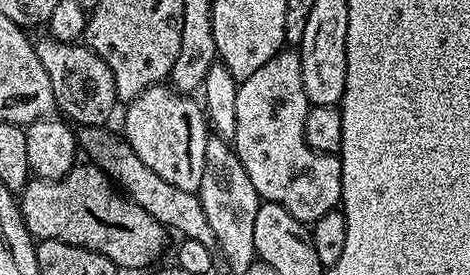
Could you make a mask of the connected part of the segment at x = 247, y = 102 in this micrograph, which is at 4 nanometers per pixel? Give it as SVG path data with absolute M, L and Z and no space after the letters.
M298 50L278 51L253 77L239 83L235 156L241 161L260 200L276 203L308 225L336 210L343 198L341 161L338 155L314 151L305 141L305 117L309 100L305 93Z

